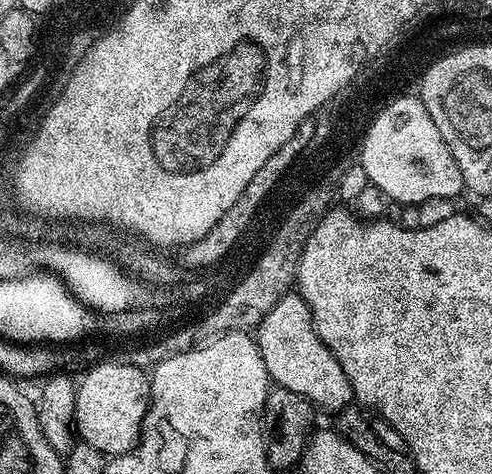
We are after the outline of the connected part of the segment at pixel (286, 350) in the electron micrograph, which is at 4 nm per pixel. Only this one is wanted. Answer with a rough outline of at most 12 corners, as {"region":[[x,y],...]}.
{"region":[[283,295],[256,336],[268,379],[337,414],[348,374],[308,305]]}

